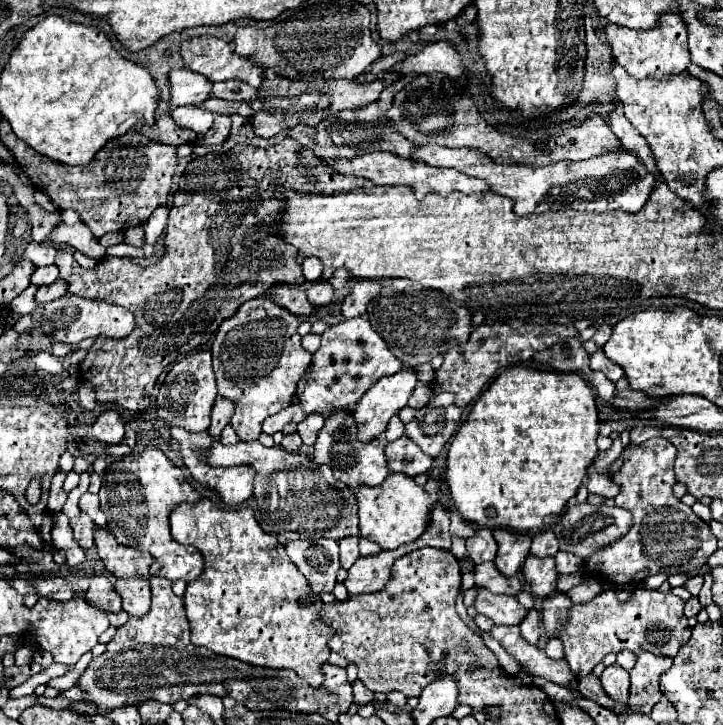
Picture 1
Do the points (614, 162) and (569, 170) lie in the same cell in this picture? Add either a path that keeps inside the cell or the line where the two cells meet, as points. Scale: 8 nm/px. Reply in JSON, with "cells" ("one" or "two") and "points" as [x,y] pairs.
{"cells":"one","points":[[591,168]]}

